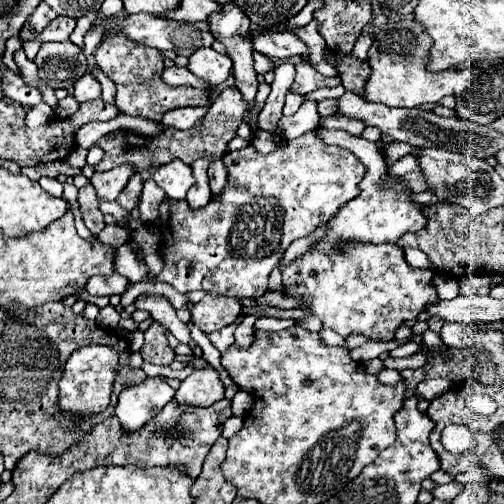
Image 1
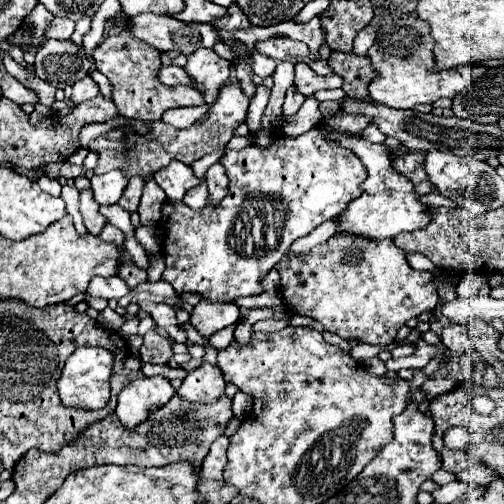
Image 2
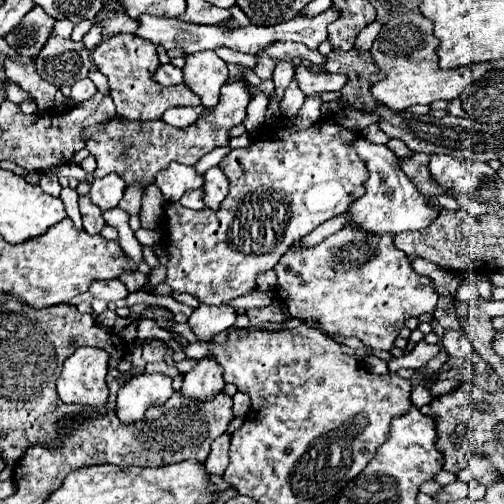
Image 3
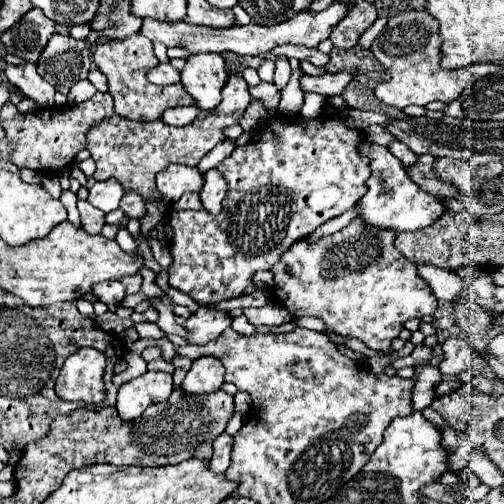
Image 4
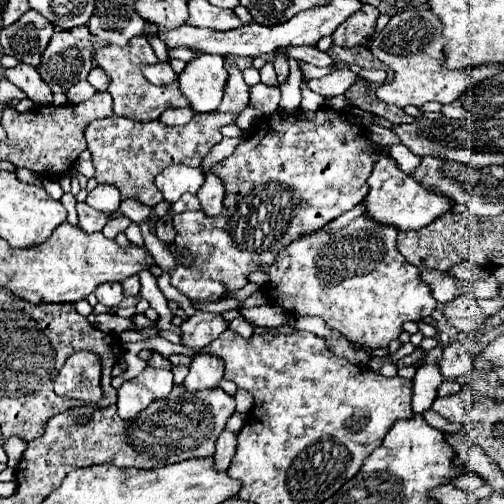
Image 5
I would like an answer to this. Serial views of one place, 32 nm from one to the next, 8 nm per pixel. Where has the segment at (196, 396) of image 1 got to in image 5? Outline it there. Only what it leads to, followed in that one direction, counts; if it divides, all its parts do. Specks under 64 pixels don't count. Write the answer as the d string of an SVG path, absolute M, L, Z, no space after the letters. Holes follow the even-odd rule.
M202 350L192 356L190 372L184 380L184 386L190 392L210 390L216 388L222 378L224 378L224 362L216 354Z

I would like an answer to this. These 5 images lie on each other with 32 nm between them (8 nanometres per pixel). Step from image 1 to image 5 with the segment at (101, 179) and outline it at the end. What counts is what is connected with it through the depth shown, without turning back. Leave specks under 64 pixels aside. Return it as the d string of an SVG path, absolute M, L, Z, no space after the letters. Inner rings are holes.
M98 184L92 192L88 192L86 204L102 212L112 212L120 206L120 194L110 184Z

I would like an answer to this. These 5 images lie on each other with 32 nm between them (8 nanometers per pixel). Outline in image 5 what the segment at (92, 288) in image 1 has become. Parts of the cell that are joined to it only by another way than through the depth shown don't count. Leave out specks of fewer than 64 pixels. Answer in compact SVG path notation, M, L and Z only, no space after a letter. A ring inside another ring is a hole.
M102 284L96 288L96 298L100 304L106 306L118 306L122 302L122 286L120 284Z

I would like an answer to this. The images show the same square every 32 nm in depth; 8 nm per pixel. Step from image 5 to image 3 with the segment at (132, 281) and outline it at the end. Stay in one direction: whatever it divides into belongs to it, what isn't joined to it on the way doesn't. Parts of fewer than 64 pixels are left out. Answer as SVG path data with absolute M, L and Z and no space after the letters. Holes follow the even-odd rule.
M126 272L122 276L124 276L124 286L128 288L128 292L138 292L146 282L146 276L142 272Z

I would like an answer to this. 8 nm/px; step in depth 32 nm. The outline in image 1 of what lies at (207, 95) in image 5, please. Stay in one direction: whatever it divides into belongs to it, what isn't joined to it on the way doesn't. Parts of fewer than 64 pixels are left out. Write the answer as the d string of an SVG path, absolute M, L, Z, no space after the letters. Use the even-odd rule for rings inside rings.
M200 48L188 58L186 68L208 84L208 94L210 94L218 84L222 84L230 76L232 60L224 54L218 54L212 48Z

